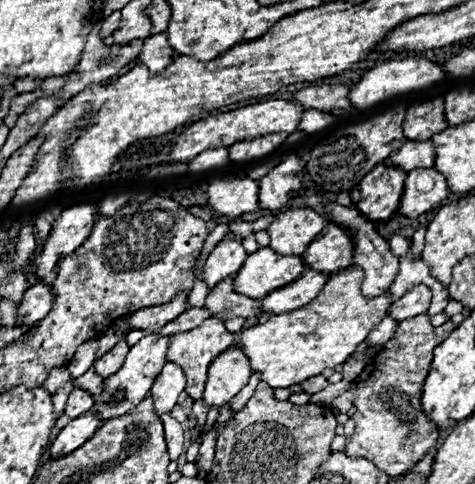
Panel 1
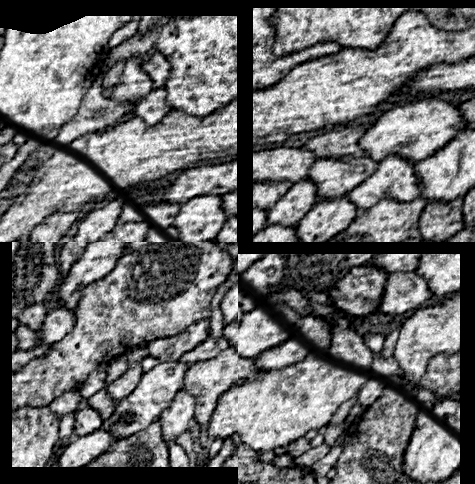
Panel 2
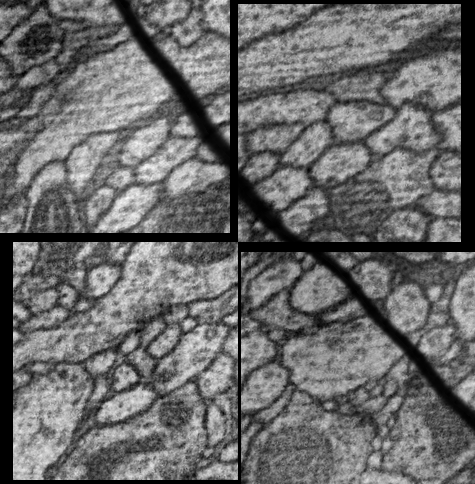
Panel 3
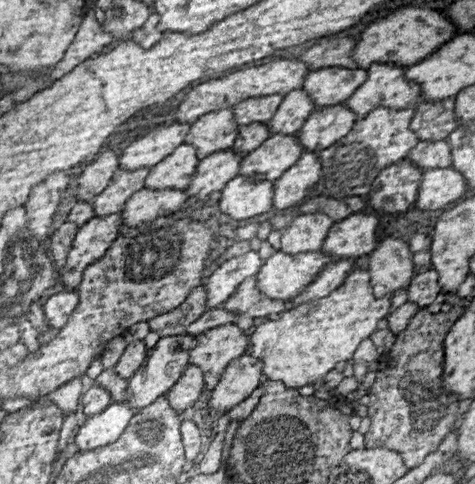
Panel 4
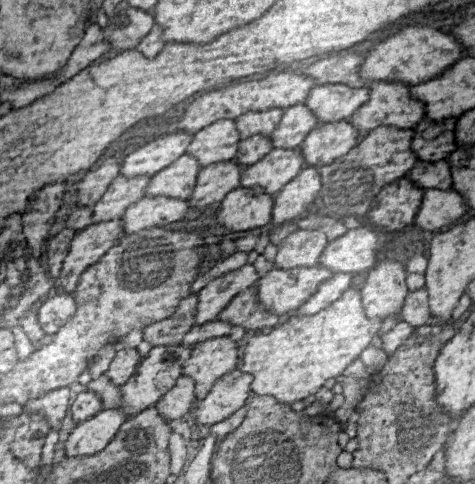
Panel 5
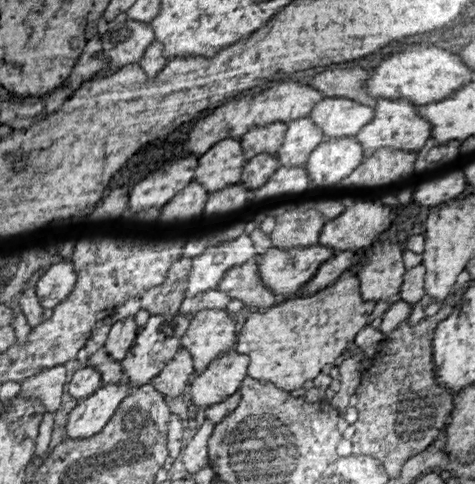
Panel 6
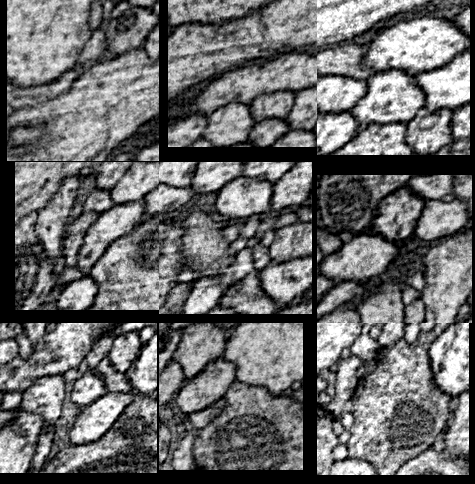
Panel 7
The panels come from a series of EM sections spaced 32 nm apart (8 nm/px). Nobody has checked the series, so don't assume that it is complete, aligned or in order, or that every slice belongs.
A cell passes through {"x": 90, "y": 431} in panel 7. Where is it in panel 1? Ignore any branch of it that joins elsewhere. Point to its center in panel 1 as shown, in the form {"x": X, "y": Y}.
{"x": 74, "y": 436}

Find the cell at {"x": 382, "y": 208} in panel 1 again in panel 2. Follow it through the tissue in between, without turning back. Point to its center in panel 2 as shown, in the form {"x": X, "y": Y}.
{"x": 360, "y": 293}

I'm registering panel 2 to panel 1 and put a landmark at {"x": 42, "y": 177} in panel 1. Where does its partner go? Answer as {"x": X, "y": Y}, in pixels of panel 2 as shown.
{"x": 46, "y": 187}

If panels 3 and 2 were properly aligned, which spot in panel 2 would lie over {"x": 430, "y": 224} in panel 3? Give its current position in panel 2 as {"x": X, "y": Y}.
{"x": 390, "y": 279}

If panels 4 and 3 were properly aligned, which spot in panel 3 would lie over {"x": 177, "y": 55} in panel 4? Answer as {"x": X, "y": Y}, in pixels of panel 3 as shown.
{"x": 213, "y": 56}

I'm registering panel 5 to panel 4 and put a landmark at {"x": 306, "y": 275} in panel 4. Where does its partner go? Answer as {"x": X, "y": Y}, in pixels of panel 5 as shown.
{"x": 299, "y": 291}

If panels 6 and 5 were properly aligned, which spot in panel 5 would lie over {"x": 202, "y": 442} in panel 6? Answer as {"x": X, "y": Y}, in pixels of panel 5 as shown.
{"x": 204, "y": 459}

